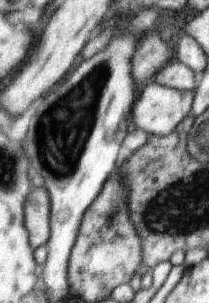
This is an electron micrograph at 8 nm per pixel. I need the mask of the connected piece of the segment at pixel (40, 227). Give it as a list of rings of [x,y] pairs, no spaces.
[[[41,186],[31,192],[26,202],[26,226],[30,232],[30,245],[36,250],[50,240],[50,194]]]

